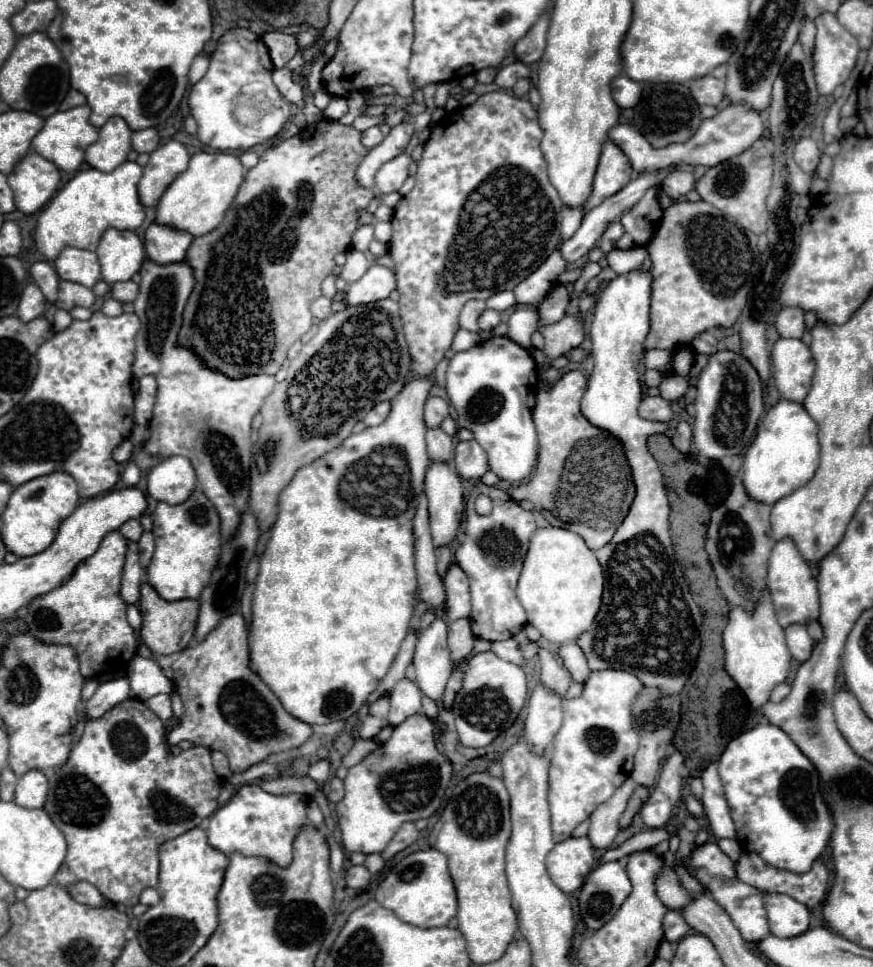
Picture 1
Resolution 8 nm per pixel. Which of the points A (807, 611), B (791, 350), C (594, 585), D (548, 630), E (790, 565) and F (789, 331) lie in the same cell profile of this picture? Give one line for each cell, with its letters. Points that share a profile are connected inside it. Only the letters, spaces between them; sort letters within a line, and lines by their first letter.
A E
B
C D
F

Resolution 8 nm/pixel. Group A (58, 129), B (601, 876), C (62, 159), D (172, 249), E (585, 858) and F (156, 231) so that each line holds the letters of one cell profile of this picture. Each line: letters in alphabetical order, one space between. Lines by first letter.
A C
B
D F
E

